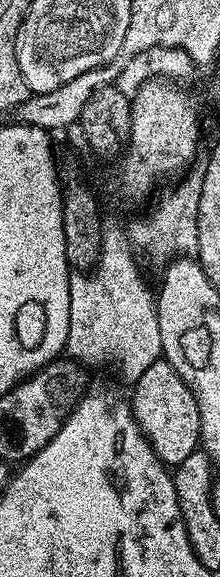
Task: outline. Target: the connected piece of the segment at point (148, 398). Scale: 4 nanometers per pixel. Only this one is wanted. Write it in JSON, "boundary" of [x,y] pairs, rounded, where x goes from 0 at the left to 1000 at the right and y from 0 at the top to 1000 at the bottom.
{"boundary":[[[718,622],[627,655],[595,676],[591,698],[609,724],[727,799],[755,808],[795,808],[864,794],[909,769],[900,697],[882,697],[882,683],[864,669],[827,662],[809,641],[791,641],[759,624]]]}

